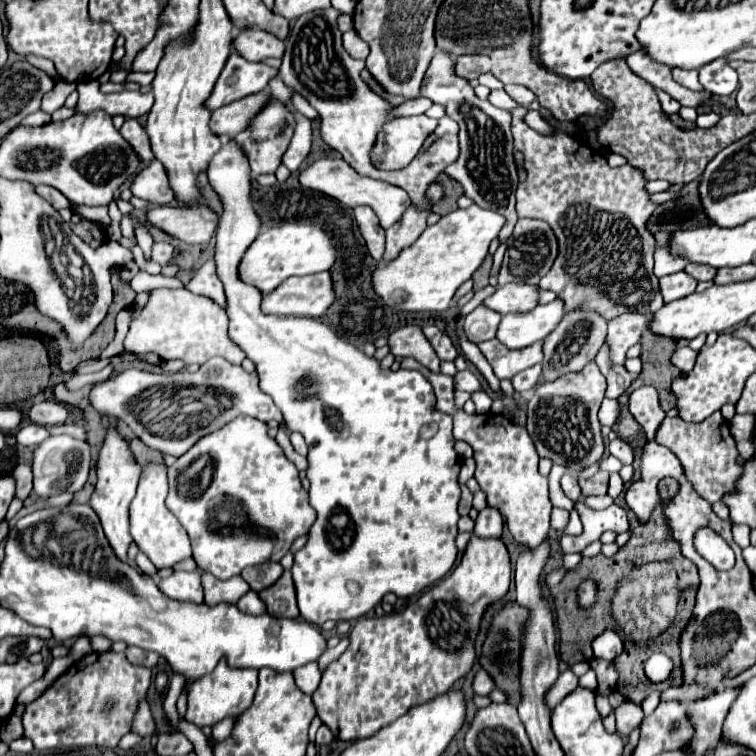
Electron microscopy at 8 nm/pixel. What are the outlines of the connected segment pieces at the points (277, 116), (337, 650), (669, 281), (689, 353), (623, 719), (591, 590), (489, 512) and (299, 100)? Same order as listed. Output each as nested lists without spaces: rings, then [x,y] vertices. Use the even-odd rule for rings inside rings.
[[[271,101],[263,113],[259,113],[259,119],[255,117],[253,121],[252,141],[264,141],[265,139],[276,137],[283,130],[283,121],[289,119],[289,107],[285,107],[279,101]]]
[[[348,637],[341,638],[339,644],[332,648],[327,649],[325,653],[319,658],[318,665],[321,672],[323,672],[331,661],[339,658],[348,648],[349,646],[349,639]]]
[[[679,271],[679,273],[673,273],[673,275],[661,277],[659,285],[661,285],[663,299],[669,303],[669,301],[691,295],[695,291],[695,287],[697,287],[697,281],[691,275],[687,275],[685,271]]]
[[[681,347],[671,355],[671,363],[675,363],[675,367],[681,367],[681,373],[689,373],[695,365],[695,357],[697,353],[691,347]]]
[[[629,700],[615,708],[614,715],[616,731],[623,737],[629,736],[640,725],[644,717],[642,708]]]
[[[583,581],[583,585],[579,587],[579,603],[583,607],[591,607],[593,601],[597,597],[597,589],[595,589],[595,583],[593,581]]]
[[[485,507],[477,521],[475,521],[475,529],[473,533],[481,539],[499,539],[501,533],[503,533],[503,517],[497,509],[491,509],[491,507]]]
[[[295,93],[295,97],[293,97],[293,107],[299,111],[299,113],[303,113],[305,117],[309,117],[311,121],[315,121],[315,119],[319,119],[319,113],[299,95],[299,93]]]

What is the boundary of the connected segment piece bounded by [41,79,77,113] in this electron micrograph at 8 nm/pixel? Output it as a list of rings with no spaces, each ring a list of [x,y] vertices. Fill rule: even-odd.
[[[57,81],[55,83],[55,87],[43,97],[43,109],[45,111],[49,111],[49,113],[53,113],[55,109],[59,109],[59,107],[63,107],[63,103],[65,103],[65,99],[69,97],[69,93],[73,93],[77,89],[77,83],[69,83],[69,81]]]

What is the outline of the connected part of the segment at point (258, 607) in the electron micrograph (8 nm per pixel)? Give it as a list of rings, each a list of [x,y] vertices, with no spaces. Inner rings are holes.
[[[249,591],[247,595],[243,595],[243,597],[237,601],[237,607],[239,607],[243,613],[251,613],[251,615],[265,613],[263,601],[259,601],[259,595],[257,595],[255,591]]]

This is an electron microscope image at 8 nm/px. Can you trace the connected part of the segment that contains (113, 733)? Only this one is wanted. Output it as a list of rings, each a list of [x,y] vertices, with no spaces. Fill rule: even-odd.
[[[89,653],[71,665],[37,701],[23,713],[23,735],[35,745],[35,751],[65,747],[105,747],[115,749],[123,735],[131,731],[131,721],[139,701],[147,697],[153,671],[131,665],[125,653]]]

